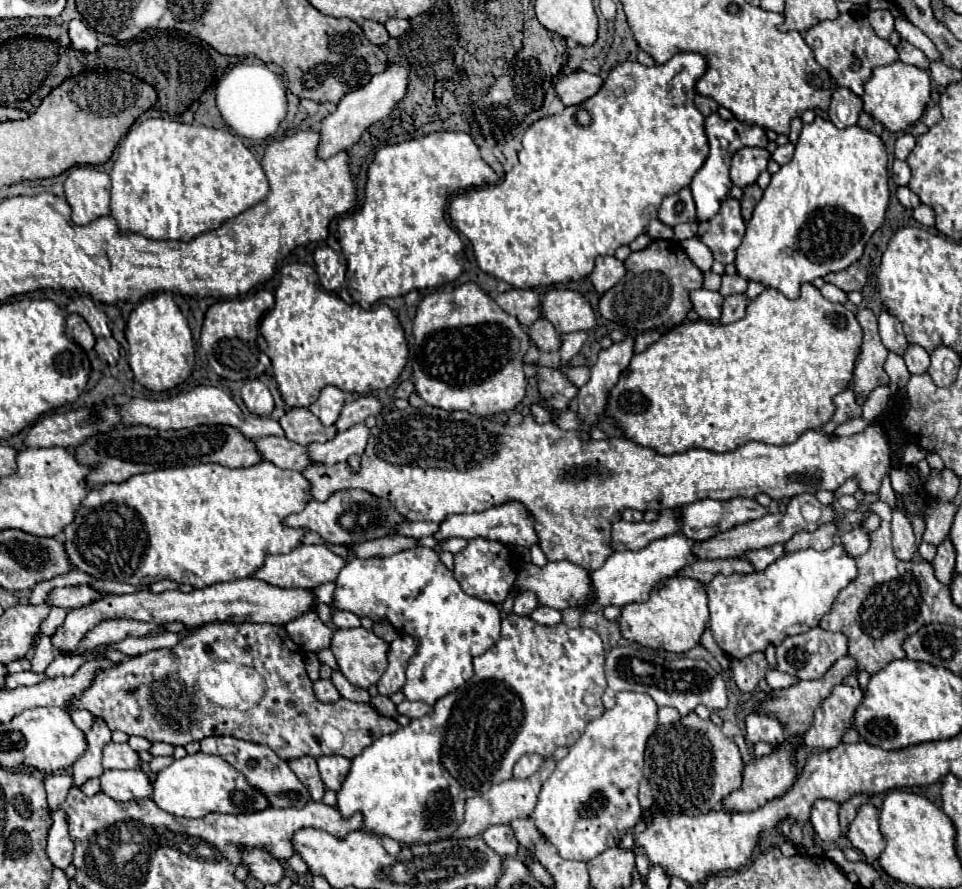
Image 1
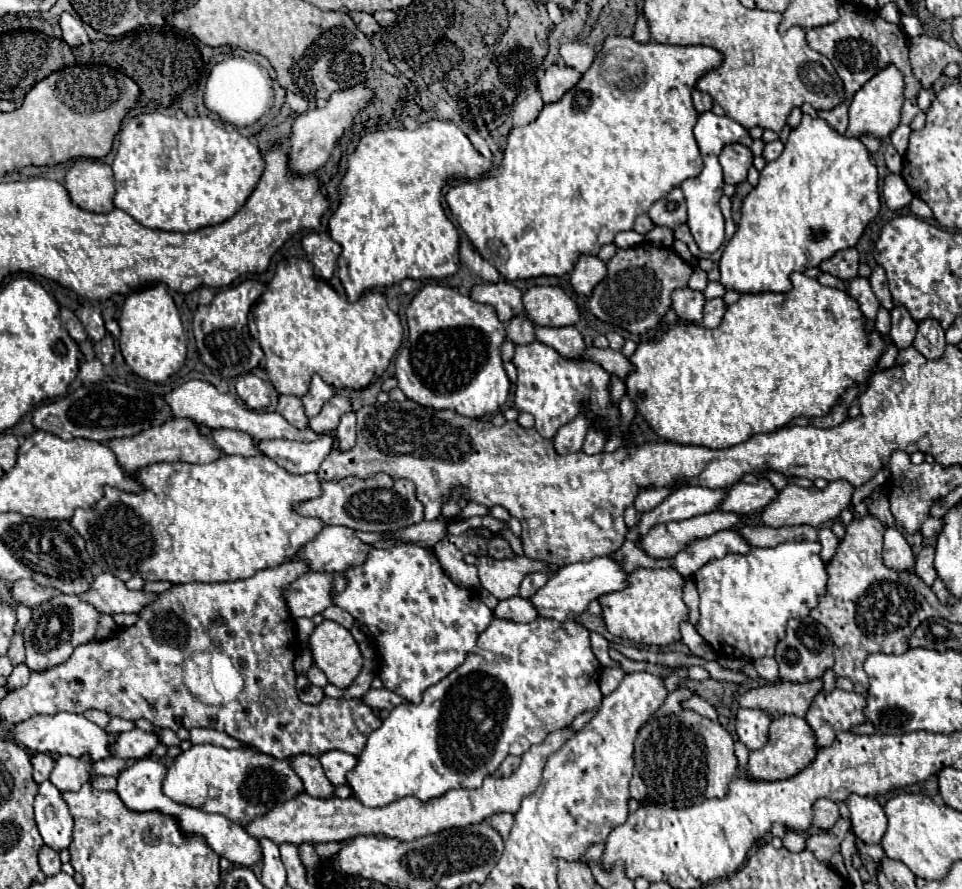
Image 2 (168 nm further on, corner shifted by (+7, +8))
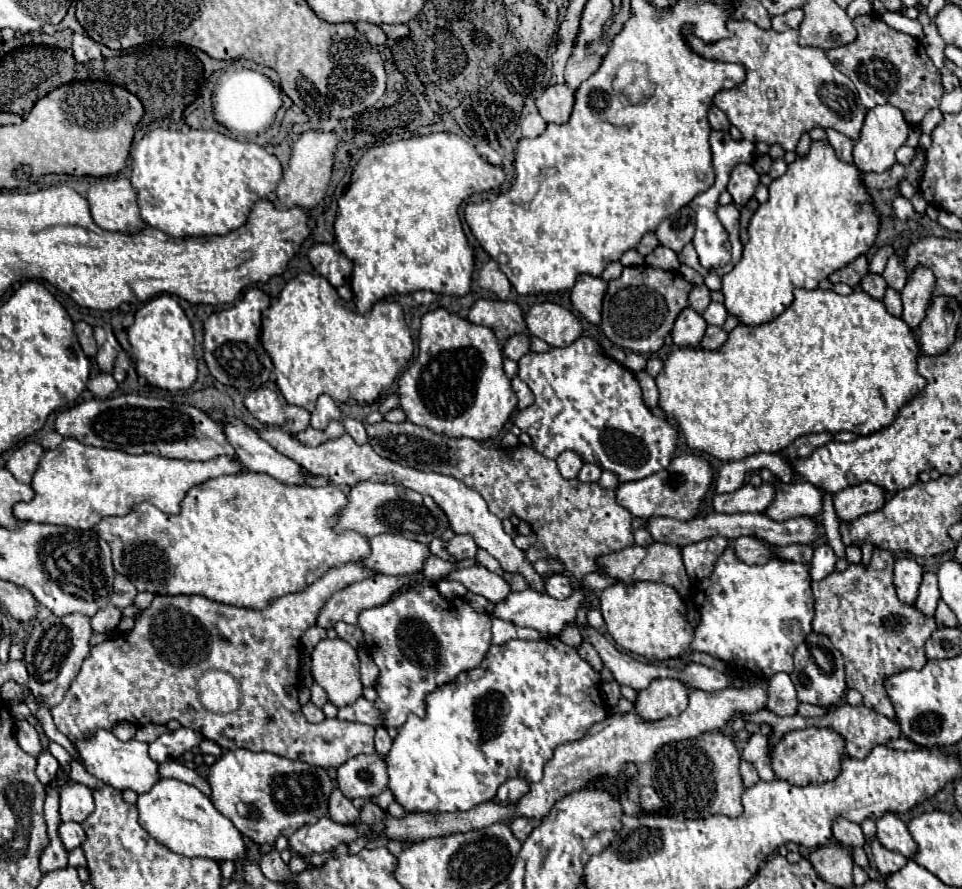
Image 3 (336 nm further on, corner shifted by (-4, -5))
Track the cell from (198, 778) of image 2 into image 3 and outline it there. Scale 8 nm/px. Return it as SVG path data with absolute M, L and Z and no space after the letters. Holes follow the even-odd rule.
M247 749L225 751L209 771L213 805L255 843L273 845L277 837L293 835L305 823L315 823L327 815L329 795L335 779L323 767L285 759L273 753L253 753Z

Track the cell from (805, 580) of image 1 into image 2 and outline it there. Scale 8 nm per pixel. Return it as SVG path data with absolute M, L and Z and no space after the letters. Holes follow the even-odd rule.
M784 542L774 548L754 548L750 554L726 554L720 560L710 560L694 574L694 584L700 594L700 622L696 630L712 646L718 656L756 660L760 656L774 656L778 640L784 638L790 618L804 618L820 598L826 596L826 562L820 558L822 546L818 542Z

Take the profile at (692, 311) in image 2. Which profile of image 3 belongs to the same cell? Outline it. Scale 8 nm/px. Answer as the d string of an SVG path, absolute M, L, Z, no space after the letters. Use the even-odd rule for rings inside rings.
M687 307L675 319L675 325L671 329L671 339L677 347L697 347L697 343L701 343L705 335L705 329L707 329L705 319L691 307Z

